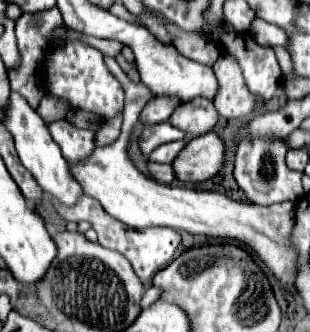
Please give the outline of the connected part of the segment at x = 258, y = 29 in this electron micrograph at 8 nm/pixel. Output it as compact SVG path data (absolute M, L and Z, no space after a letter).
M255 17L251 24L250 33L252 37L256 37L256 41L260 41L260 45L282 45L286 47L288 43L288 35L280 29L280 27L264 21L259 17Z

